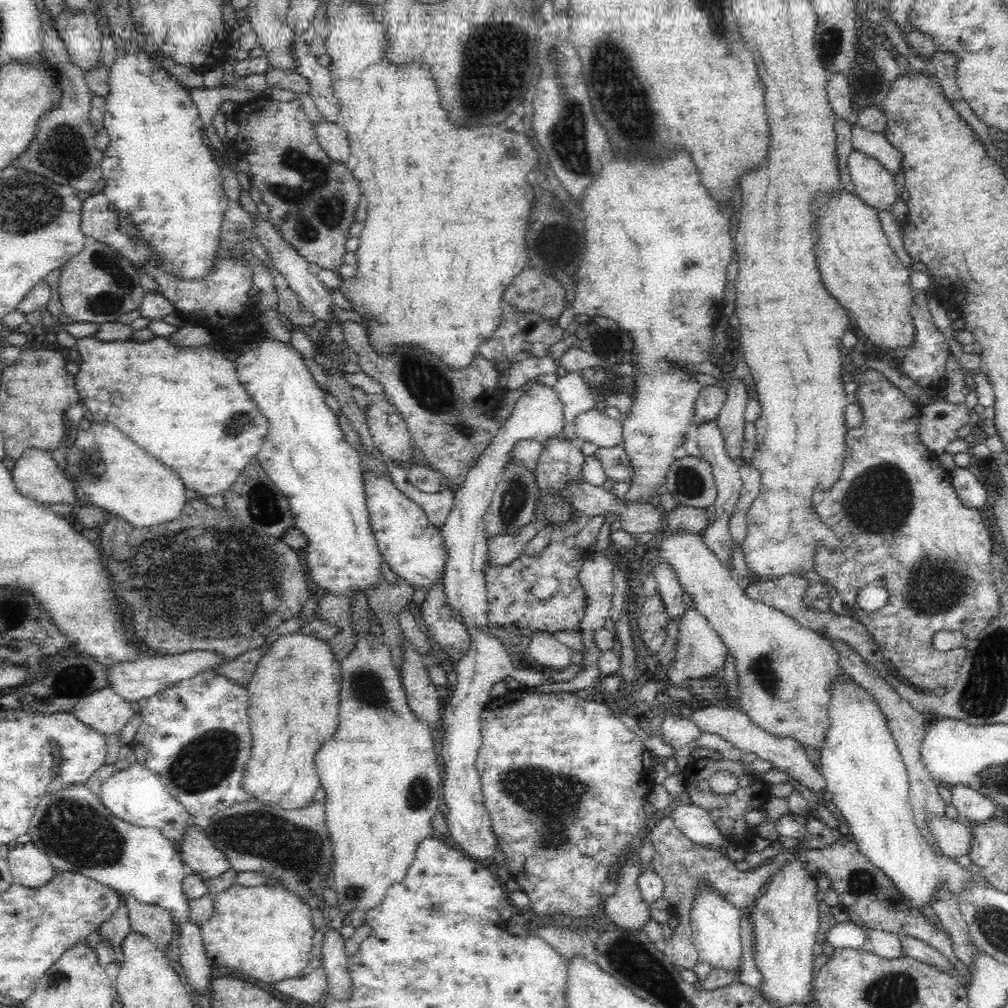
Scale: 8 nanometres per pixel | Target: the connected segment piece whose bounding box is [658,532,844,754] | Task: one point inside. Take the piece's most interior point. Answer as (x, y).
(784, 670)

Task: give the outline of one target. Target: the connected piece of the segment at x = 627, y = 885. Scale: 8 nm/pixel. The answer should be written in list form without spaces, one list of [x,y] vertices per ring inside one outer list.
[[[634,854],[618,872],[618,884],[620,890],[614,898],[606,902],[606,913],[616,927],[624,931],[642,931],[652,919],[650,917],[650,905],[639,892],[637,883],[640,866],[638,866],[638,854]]]

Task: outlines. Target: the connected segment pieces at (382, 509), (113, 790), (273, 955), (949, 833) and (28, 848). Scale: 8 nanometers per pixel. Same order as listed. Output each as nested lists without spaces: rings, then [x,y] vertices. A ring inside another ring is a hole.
[[[373,470],[361,472],[368,522],[382,560],[414,591],[426,589],[427,592],[434,585],[442,583],[447,561],[447,548],[441,537],[442,527],[434,526],[424,510],[404,496],[390,478],[379,476]]]
[[[134,763],[127,769],[117,771],[100,784],[100,801],[112,815],[137,827],[157,828],[168,840],[175,843],[183,839],[184,832],[196,820],[186,812],[183,804],[167,791],[160,777],[143,765]]]
[[[232,885],[214,897],[213,907],[210,920],[201,926],[204,952],[211,964],[226,967],[236,976],[250,976],[266,984],[275,985],[296,977],[311,962],[312,938],[316,931],[310,916],[311,908],[286,889],[280,889],[278,886],[241,888],[239,885]]]
[[[932,814],[926,820],[926,827],[934,837],[934,844],[942,855],[952,858],[968,856],[971,851],[972,835],[970,828],[945,814]]]
[[[32,842],[18,844],[7,857],[14,883],[27,888],[40,888],[54,877],[54,867],[49,856]]]

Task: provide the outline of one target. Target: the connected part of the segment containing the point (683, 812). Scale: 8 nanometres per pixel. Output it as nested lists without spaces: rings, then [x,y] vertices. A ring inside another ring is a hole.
[[[678,805],[670,813],[675,825],[692,842],[699,845],[708,845],[718,850],[725,850],[730,841],[720,832],[710,817],[710,813],[699,806]]]

